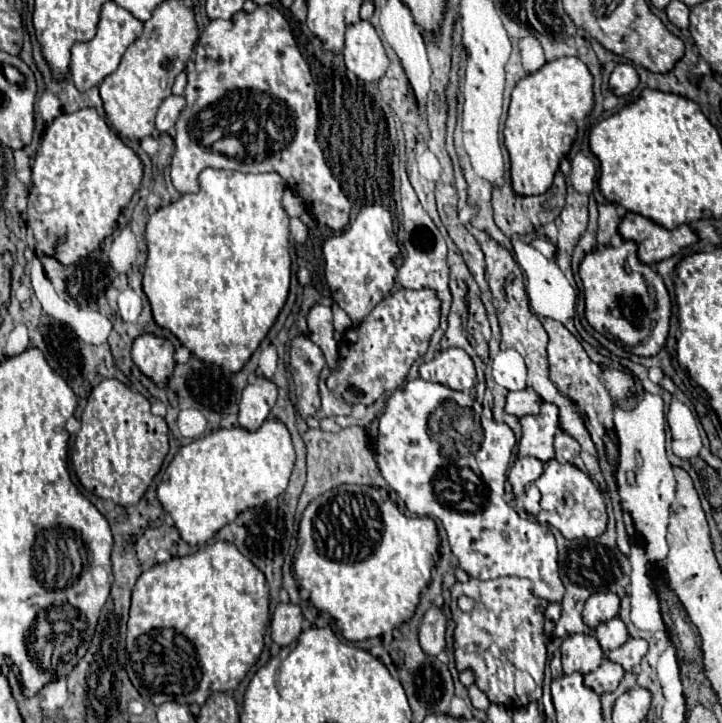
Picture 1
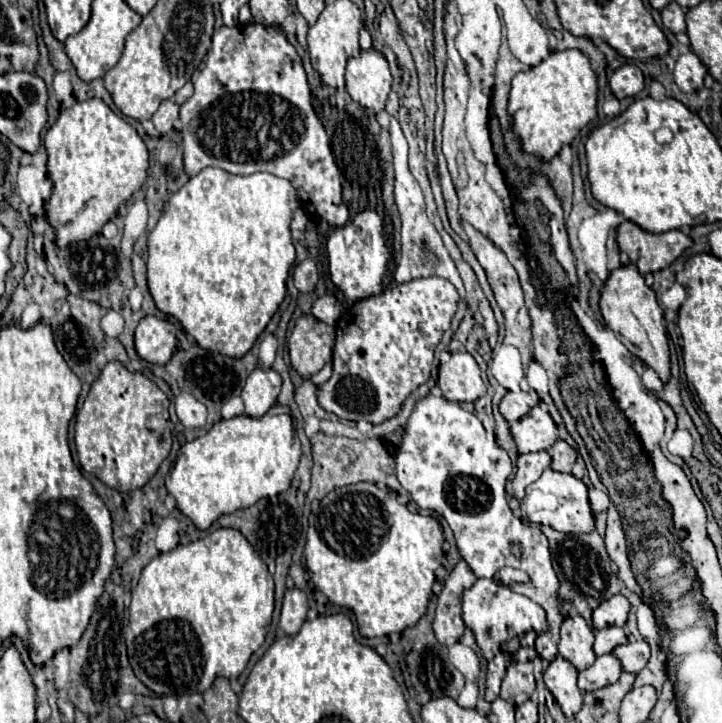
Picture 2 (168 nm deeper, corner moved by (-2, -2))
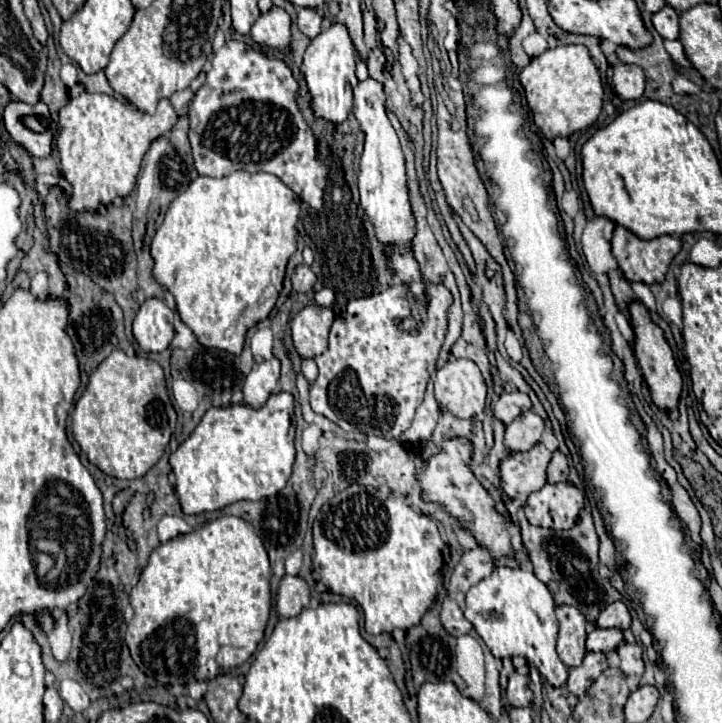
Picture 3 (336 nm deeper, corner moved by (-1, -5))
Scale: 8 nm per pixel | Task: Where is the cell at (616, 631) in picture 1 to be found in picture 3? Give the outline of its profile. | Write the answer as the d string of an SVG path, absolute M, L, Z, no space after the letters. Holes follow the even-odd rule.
M592 629L586 639L586 649L588 651L600 651L600 653L610 653L616 651L616 647L622 643L622 631L620 629Z

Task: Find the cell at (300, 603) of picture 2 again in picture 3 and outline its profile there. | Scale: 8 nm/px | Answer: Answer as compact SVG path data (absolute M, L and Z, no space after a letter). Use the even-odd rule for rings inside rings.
M284 575L278 591L278 615L288 619L300 615L310 605L310 591L304 579Z

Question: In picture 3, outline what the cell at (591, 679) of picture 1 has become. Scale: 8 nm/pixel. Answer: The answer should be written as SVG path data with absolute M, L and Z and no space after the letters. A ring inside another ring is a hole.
M586 653L584 661L580 667L572 667L568 673L568 683L566 687L570 689L572 695L582 697L586 695L588 687L608 669L608 659L606 653Z

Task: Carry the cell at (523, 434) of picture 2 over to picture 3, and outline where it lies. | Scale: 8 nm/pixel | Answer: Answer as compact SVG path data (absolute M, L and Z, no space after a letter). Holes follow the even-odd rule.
M526 411L506 427L504 445L510 451L522 451L522 453L530 451L540 441L540 435L544 433L544 429L546 427L542 417L532 411Z

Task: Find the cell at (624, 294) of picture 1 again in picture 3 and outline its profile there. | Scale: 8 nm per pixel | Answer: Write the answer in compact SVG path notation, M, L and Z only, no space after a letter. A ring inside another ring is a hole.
M630 303L628 305L628 313L630 313L630 325L634 331L634 339L632 339L632 349L638 361L638 367L644 375L644 381L650 387L652 399L660 409L672 409L678 405L678 397L682 391L682 377L676 369L676 361L672 355L672 349L662 333L662 329L652 321L648 309L642 303Z

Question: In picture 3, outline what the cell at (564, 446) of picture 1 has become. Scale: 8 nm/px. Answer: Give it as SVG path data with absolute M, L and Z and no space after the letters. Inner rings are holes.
M554 451L550 465L548 465L548 481L558 483L558 481L568 481L568 459L562 451Z

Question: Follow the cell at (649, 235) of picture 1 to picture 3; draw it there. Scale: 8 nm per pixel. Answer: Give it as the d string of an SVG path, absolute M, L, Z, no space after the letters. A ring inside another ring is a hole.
M618 225L614 229L614 237L612 237L612 255L616 257L618 267L622 269L624 277L628 281L644 281L648 285L664 281L668 265L674 259L674 255L680 251L680 247L682 247L682 241L676 235L662 235L662 237L644 241L640 237L636 237L632 231L628 231L626 227L622 227L622 225Z

